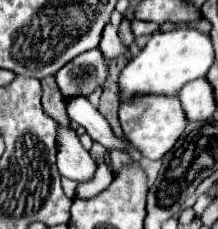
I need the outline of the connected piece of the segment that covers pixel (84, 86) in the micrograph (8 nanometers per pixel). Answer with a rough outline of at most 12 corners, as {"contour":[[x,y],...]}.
{"contour":[[99,48],[79,54],[55,82],[63,102],[93,94],[107,80]]}

